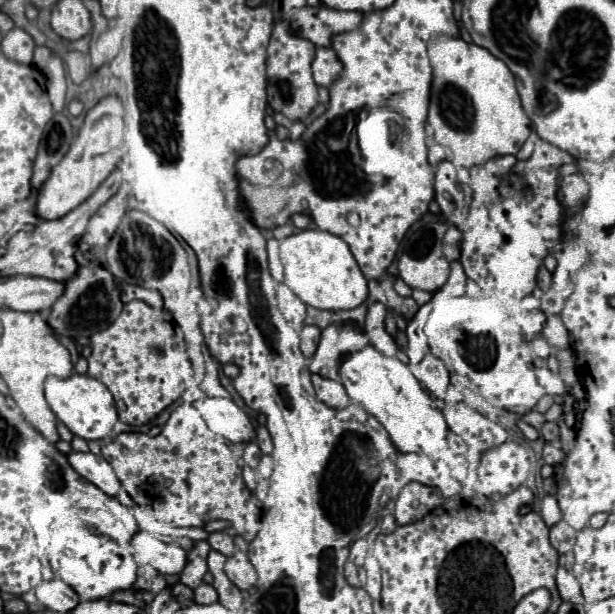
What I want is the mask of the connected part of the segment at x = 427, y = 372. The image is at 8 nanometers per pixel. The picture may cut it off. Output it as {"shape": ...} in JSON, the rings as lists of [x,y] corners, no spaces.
{"shape":[[[428,354],[416,366],[416,376],[430,390],[446,390],[450,372],[448,372],[448,368],[444,366],[444,362],[440,358],[436,358],[434,354]]]}

